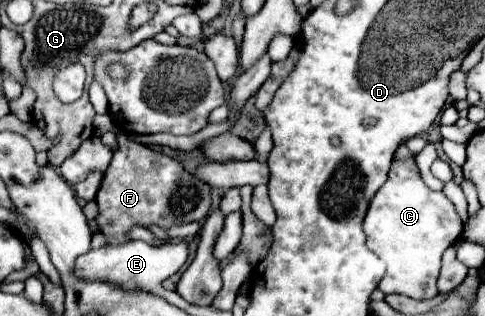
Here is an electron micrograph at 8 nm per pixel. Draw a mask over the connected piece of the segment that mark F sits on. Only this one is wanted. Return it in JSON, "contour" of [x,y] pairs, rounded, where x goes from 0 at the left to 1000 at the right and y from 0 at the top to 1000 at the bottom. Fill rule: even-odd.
{"contour":[[[225,358],[194,370],[198,427],[235,415],[243,434],[243,468],[233,484],[227,528],[214,547],[206,604],[198,617],[202,642],[202,725],[223,756],[227,775],[264,769],[264,737],[272,718],[313,718],[326,712],[346,731],[359,712],[384,712],[396,699],[416,699],[433,668],[433,585],[400,566],[363,503],[322,484],[301,459],[272,446],[256,415],[243,408]]]}

